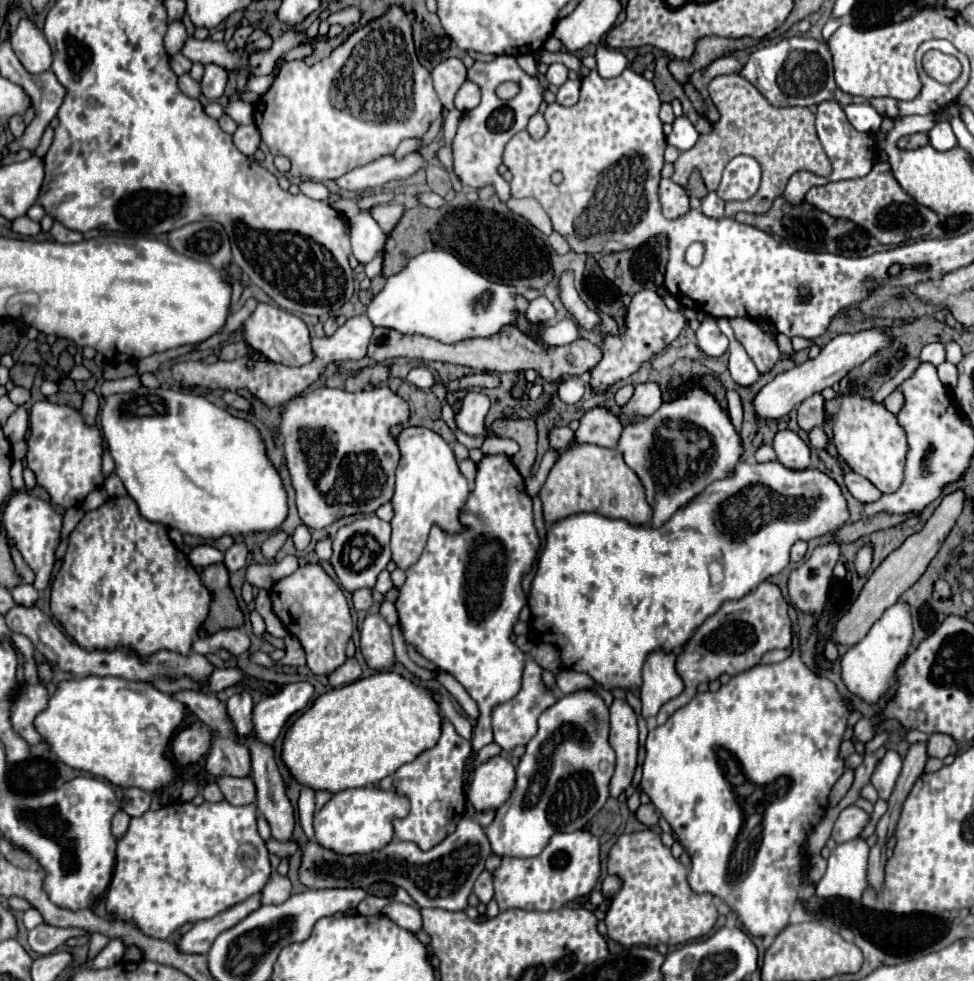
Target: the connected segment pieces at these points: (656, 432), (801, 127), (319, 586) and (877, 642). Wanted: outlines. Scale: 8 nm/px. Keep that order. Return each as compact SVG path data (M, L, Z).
M696 384L678 400L664 402L654 416L628 424L622 430L618 450L646 488L648 504L654 508L652 526L662 526L678 508L698 496L702 488L732 474L742 456L742 438L736 434L728 412Z
M738 74L716 76L710 82L708 92L720 112L720 120L710 134L700 136L688 152L682 152L678 156L672 176L676 184L686 184L686 176L692 172L692 168L698 168L702 172L706 188L716 190L722 170L730 162L730 158L748 154L762 166L762 186L754 198L744 202L744 212L766 214L772 208L772 202L784 194L790 174L798 170L810 170L822 176L830 174L830 160L824 154L815 128L815 115L809 108L774 108L748 80Z
M304 564L300 566L294 574L278 580L272 584L270 588L270 600L272 600L272 612L280 618L282 626L298 638L298 642L302 644L304 652L306 652L306 664L314 674L330 674L332 670L336 670L338 666L342 666L346 662L346 644L352 638L352 618L350 618L350 608L348 608L348 600L342 594L342 590L338 588L338 584L324 572L324 568L320 564Z
M898 600L886 612L882 618L870 628L866 638L858 644L854 644L842 658L840 658L840 676L846 684L846 688L860 696L868 704L876 704L892 686L896 680L898 666L906 660L908 650L912 644L912 620L910 620L910 608L906 602Z

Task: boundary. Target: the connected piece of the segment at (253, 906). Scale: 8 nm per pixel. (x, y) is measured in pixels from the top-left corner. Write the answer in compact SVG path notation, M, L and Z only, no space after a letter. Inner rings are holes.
M252 894L250 898L246 898L244 902L220 912L218 916L210 918L210 920L200 920L196 922L178 942L178 948L182 948L182 952L186 954L208 954L212 942L216 940L218 934L222 934L224 930L236 926L240 920L244 920L250 912L260 908L260 898L262 894Z

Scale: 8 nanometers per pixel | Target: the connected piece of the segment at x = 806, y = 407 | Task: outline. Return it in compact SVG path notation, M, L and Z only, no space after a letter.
M814 394L806 398L798 406L798 424L802 430L810 432L814 426L824 426L826 416L824 416L824 398L820 394Z

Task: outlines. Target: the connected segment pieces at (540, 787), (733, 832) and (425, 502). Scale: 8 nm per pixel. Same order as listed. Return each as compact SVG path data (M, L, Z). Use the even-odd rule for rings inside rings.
M576 690L564 694L556 704L546 708L538 718L538 732L528 742L526 754L516 768L516 790L496 810L494 820L486 826L484 834L490 840L492 854L504 858L532 858L542 852L550 838L558 832L576 832L584 828L592 816L604 806L610 796L610 778L614 774L614 750L608 742L610 718L604 698L596 690Z
M794 650L790 658L778 664L758 664L734 678L730 678L728 684L724 684L718 692L704 692L696 694L684 708L674 712L670 720L662 726L656 726L648 732L646 738L646 758L642 764L642 782L640 788L646 792L652 800L652 804L660 810L662 818L670 824L676 840L682 844L682 848L690 854L690 872L688 872L688 884L696 894L710 892L712 896L720 898L730 906L730 910L738 916L738 920L744 924L744 928L752 936L778 936L790 920L790 914L798 902L798 890L804 882L806 872L806 850L802 856L802 846L806 844L806 838L810 830L820 822L828 808L828 794L834 786L834 782L842 776L846 770L846 760L838 756L838 748L846 730L848 710L842 702L842 694L836 690L836 686L818 674L814 674L806 664L802 664L798 652Z
M404 428L396 440L402 458L396 470L396 490L392 498L394 518L390 522L390 548L396 566L406 570L420 558L432 526L438 526L446 534L458 534L466 530L466 526L460 522L460 510L468 500L470 488L458 470L452 448L436 432L428 428Z

